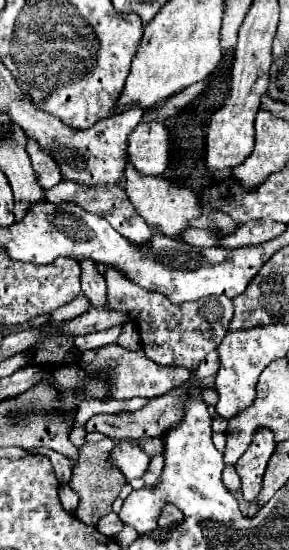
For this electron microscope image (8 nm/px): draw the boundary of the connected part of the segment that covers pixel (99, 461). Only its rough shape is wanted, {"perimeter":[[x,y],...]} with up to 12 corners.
{"perimeter":[[120,440],[80,448],[68,486],[80,496],[76,518],[96,526],[112,512],[124,476],[106,468]]}

